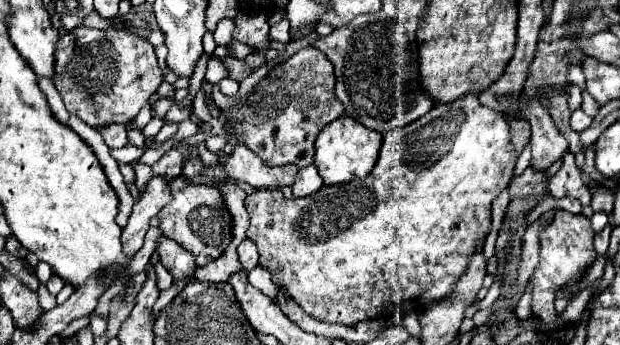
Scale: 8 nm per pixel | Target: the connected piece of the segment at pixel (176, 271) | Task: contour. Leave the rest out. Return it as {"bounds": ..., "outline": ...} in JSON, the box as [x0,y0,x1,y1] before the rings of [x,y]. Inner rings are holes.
{"bounds":[155,236,195,280],"outline":[[[159,236],[157,238],[157,248],[155,248],[155,254],[159,256],[161,264],[171,272],[171,276],[175,280],[181,280],[181,278],[187,278],[193,274],[195,270],[195,262],[193,262],[193,254],[189,254],[181,244],[165,238],[165,236]]]}

